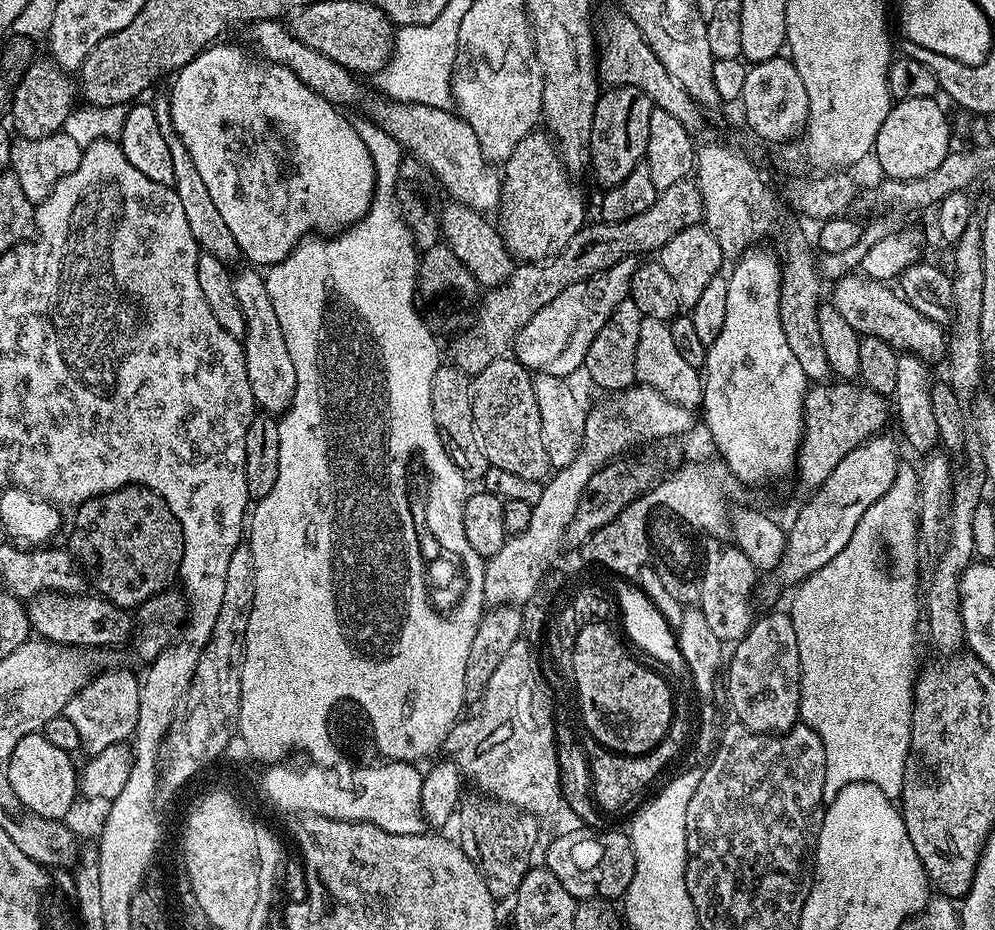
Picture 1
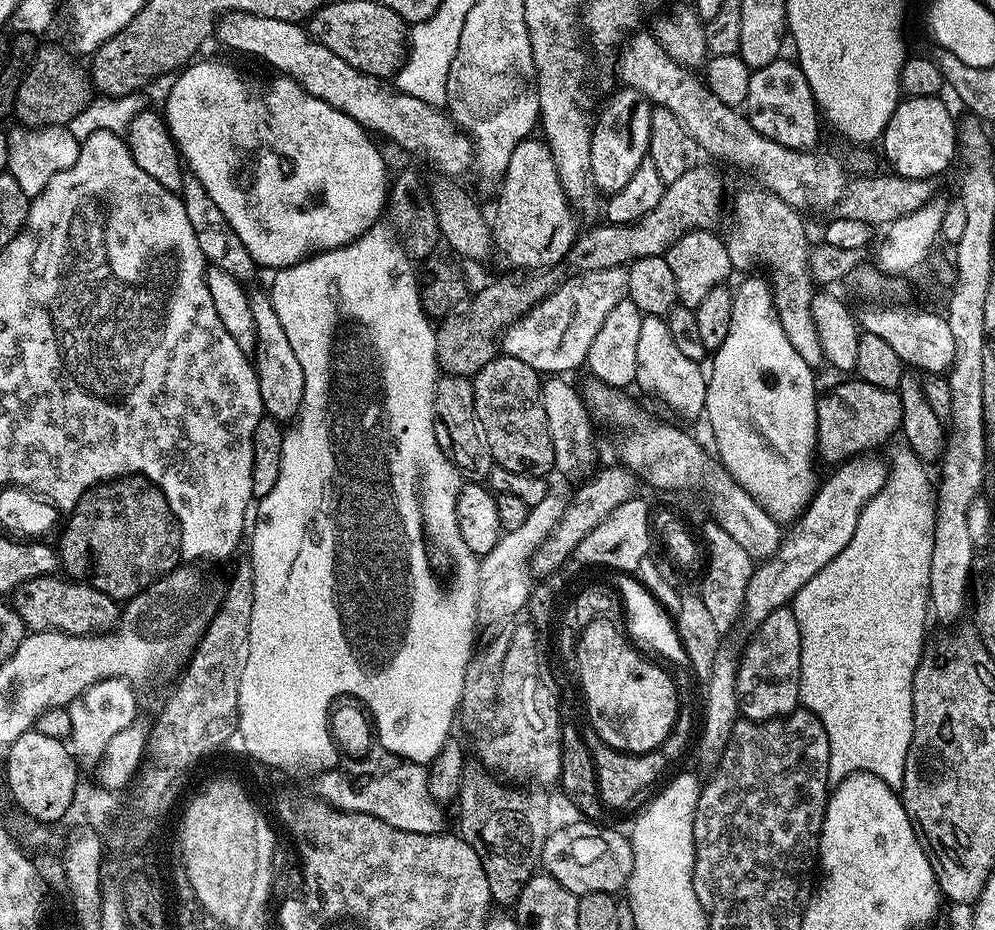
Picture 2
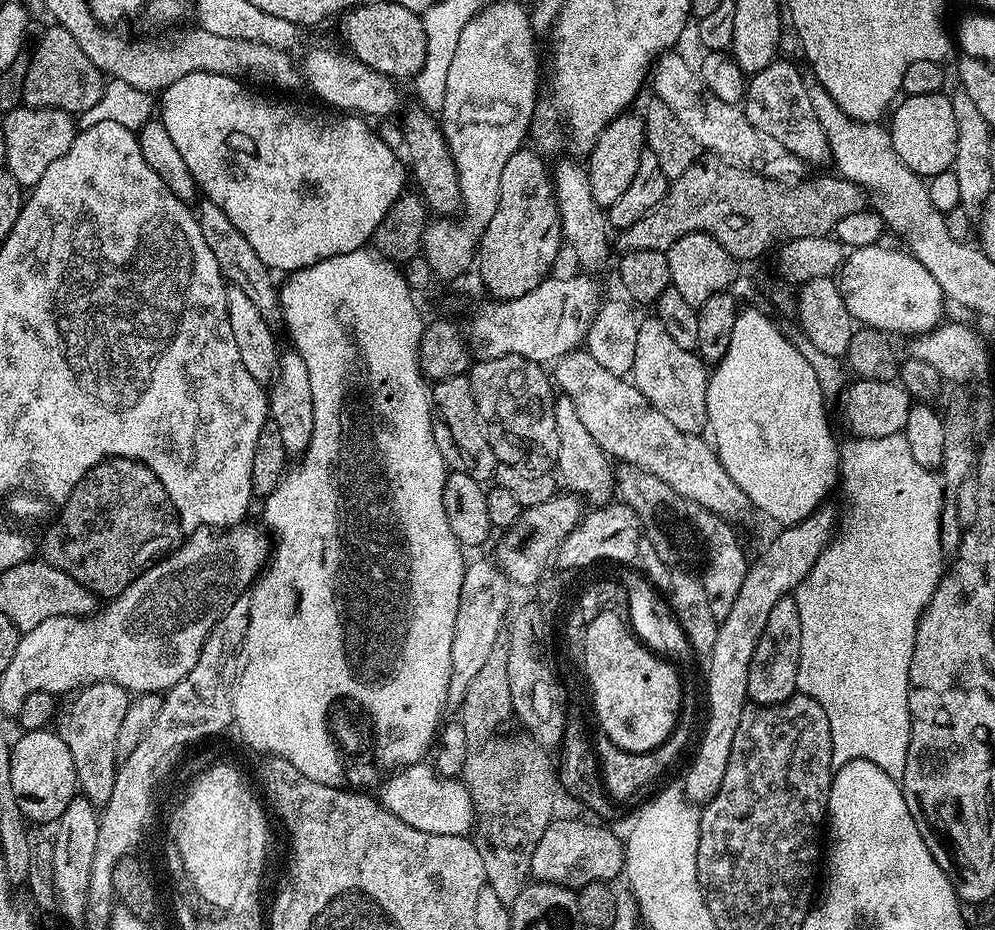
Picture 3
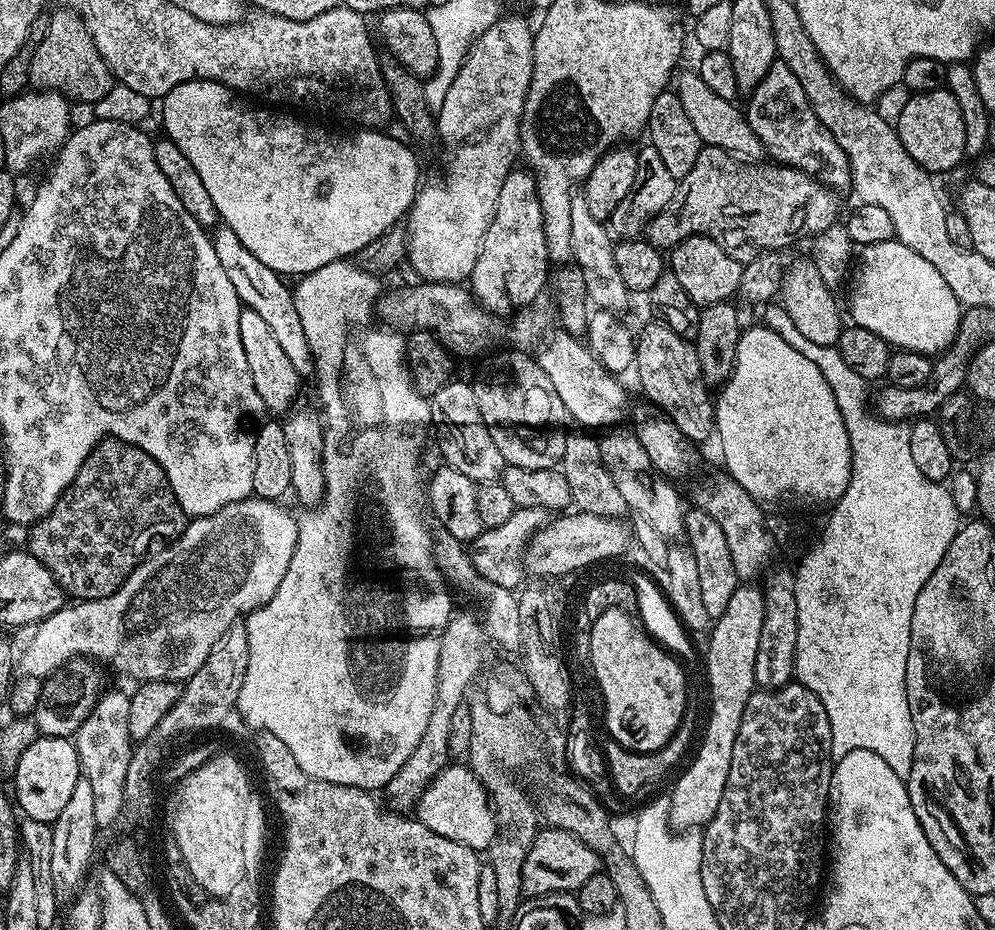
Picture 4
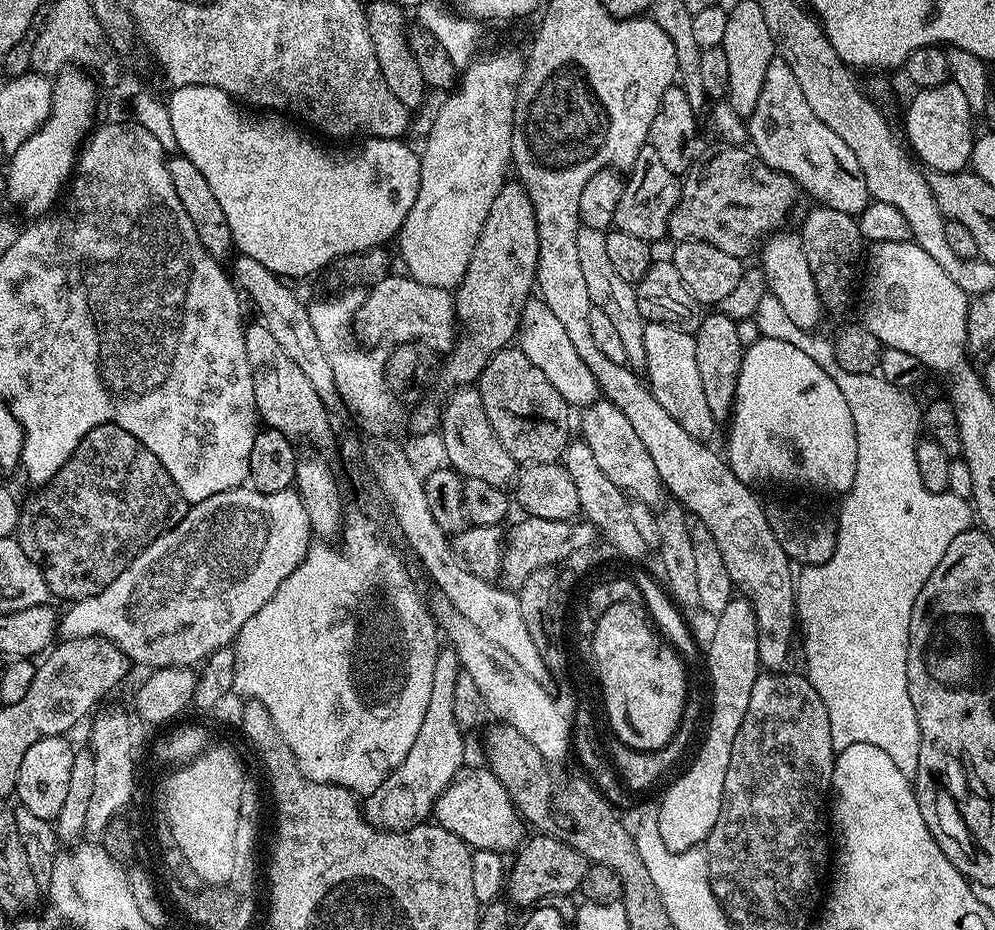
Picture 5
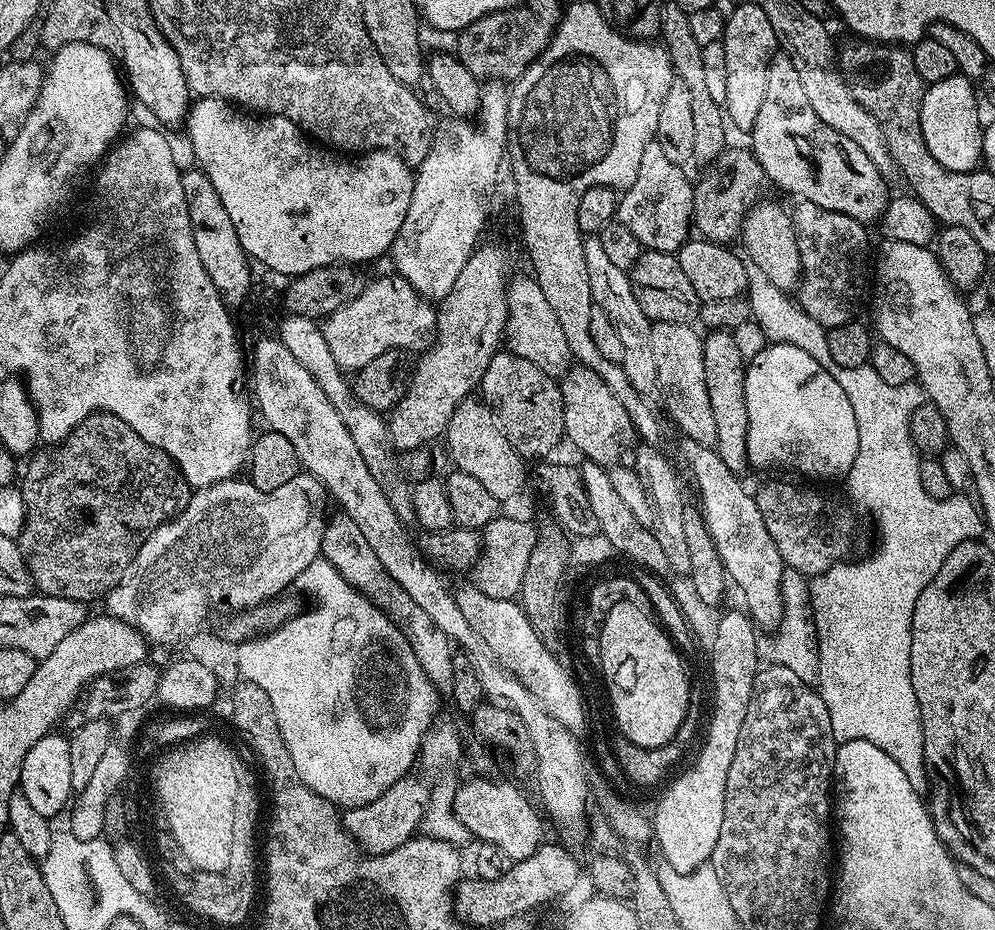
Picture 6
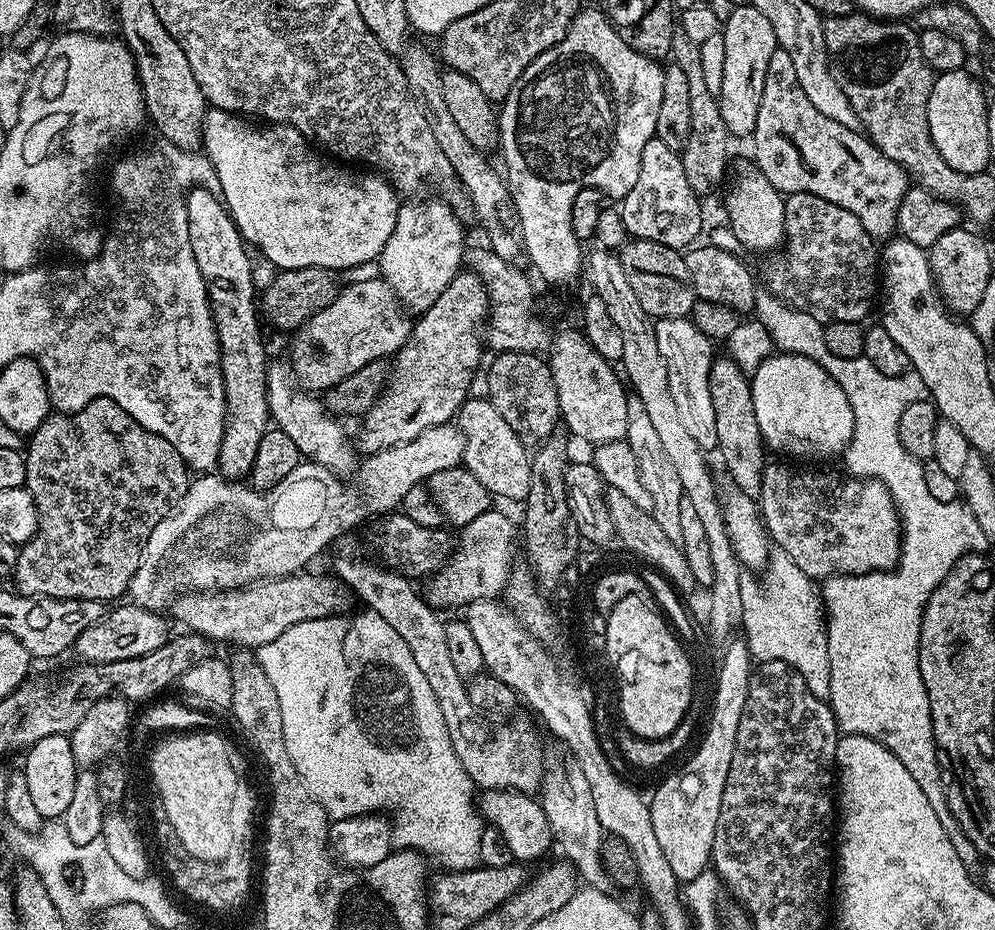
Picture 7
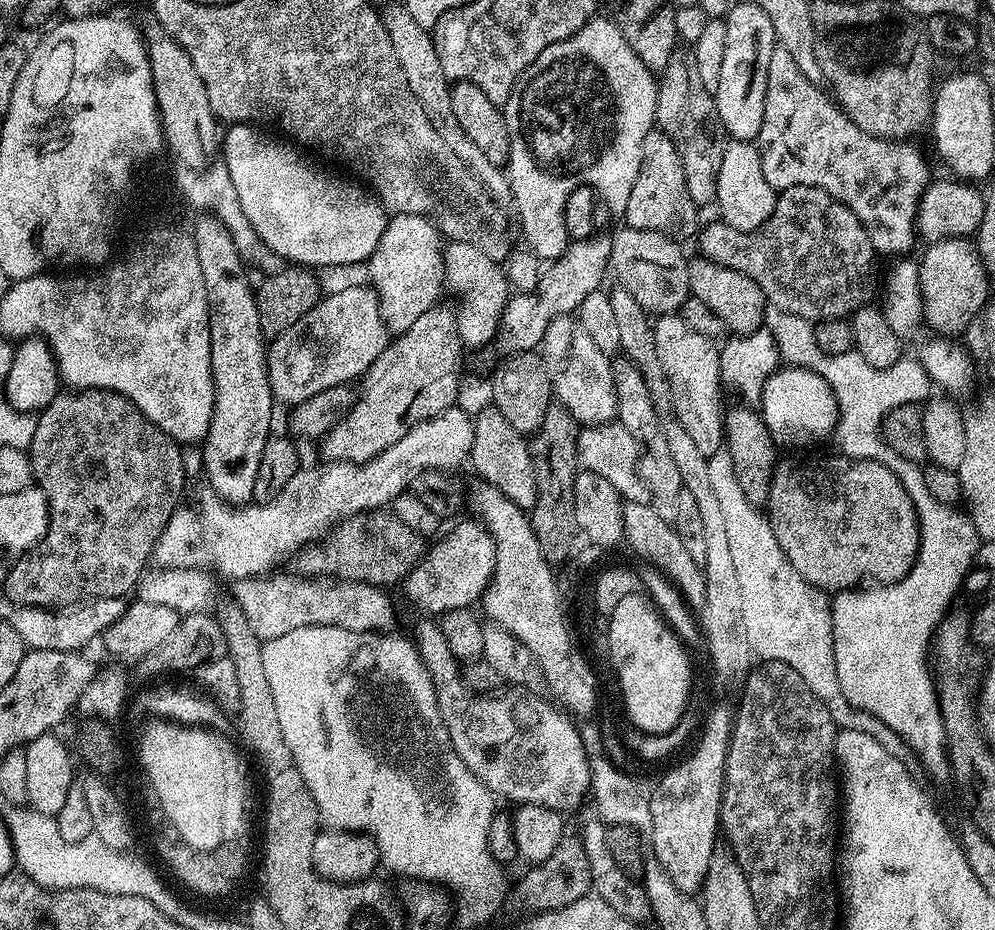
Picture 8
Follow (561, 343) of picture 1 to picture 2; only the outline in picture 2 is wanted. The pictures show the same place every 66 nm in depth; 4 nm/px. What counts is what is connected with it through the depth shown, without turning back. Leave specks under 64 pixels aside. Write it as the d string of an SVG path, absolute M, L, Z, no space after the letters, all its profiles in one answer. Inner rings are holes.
M621 266L572 274L565 284L557 283L543 300L504 328L503 355L526 362L526 366L541 374L572 374L568 372L587 361L598 329L606 322L606 314L627 297L627 280L628 269Z

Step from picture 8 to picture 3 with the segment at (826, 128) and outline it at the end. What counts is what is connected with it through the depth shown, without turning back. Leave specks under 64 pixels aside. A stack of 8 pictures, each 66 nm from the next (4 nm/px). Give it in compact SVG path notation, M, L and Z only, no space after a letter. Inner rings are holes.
M777 58L770 62L770 66L751 73L742 107L754 126L770 134L770 138L778 138L778 142L782 142L782 146L786 146L786 150L804 161L805 165L829 163L828 139L822 126L818 126L808 84L790 61Z

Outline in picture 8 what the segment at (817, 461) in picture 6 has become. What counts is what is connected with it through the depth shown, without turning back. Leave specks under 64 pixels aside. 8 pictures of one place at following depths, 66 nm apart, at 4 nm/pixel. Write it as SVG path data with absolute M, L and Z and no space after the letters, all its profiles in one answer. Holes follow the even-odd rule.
M791 366L781 367L768 379L758 408L777 445L784 447L785 444L788 448L804 448L827 436L829 439L835 433L836 422L840 419L838 402L828 383L810 370Z

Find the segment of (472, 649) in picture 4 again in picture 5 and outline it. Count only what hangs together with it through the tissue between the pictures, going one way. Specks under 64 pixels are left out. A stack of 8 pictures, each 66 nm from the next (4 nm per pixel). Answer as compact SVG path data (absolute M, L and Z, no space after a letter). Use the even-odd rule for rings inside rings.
M444 646L436 653L434 662L434 682L430 686L430 703L426 705L426 715L422 718L422 726L418 726L418 738L414 738L414 746L410 746L410 754L385 775L382 786L378 790L367 793L362 800L362 811L368 823L376 828L381 828L383 832L408 832L414 826L425 823L433 815L436 800L444 791L446 786L460 773L460 769L465 767L464 760L464 736L465 729L458 726L454 719L454 682L458 682L458 674L462 671L460 659L456 656L456 651L451 646Z

